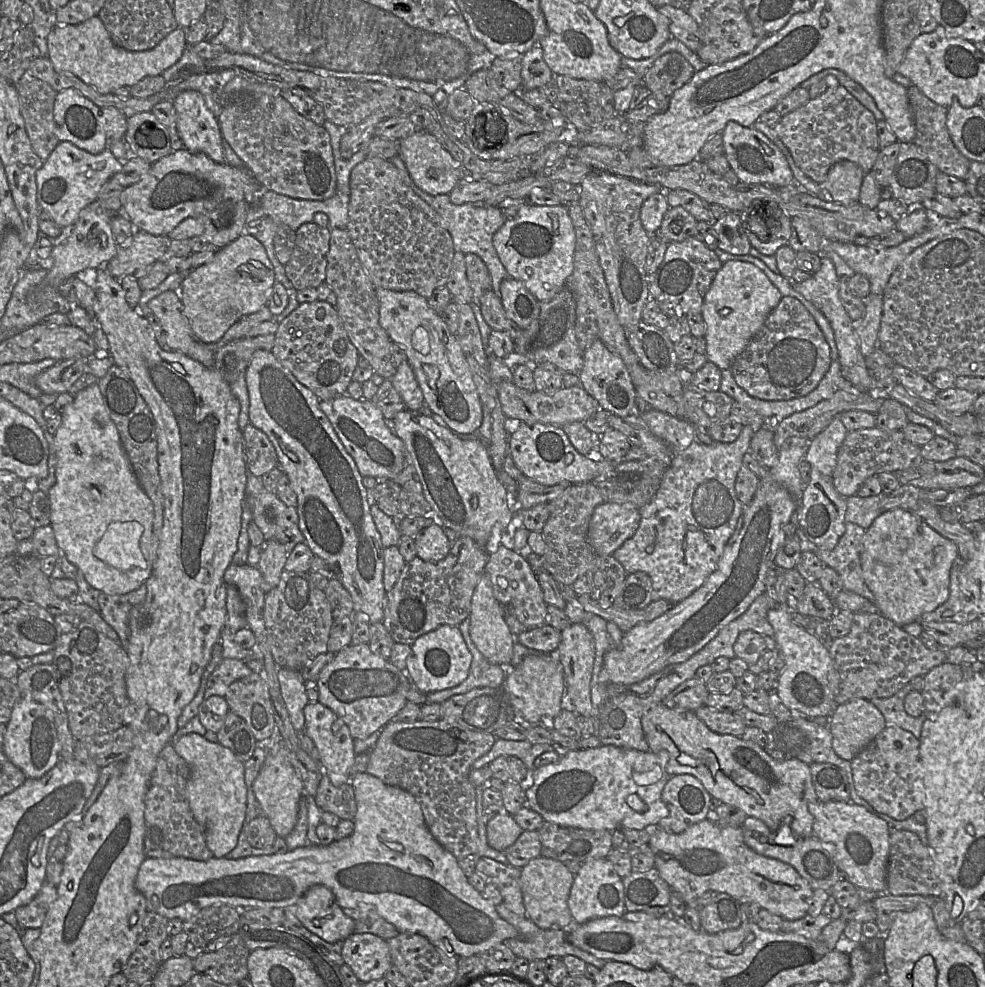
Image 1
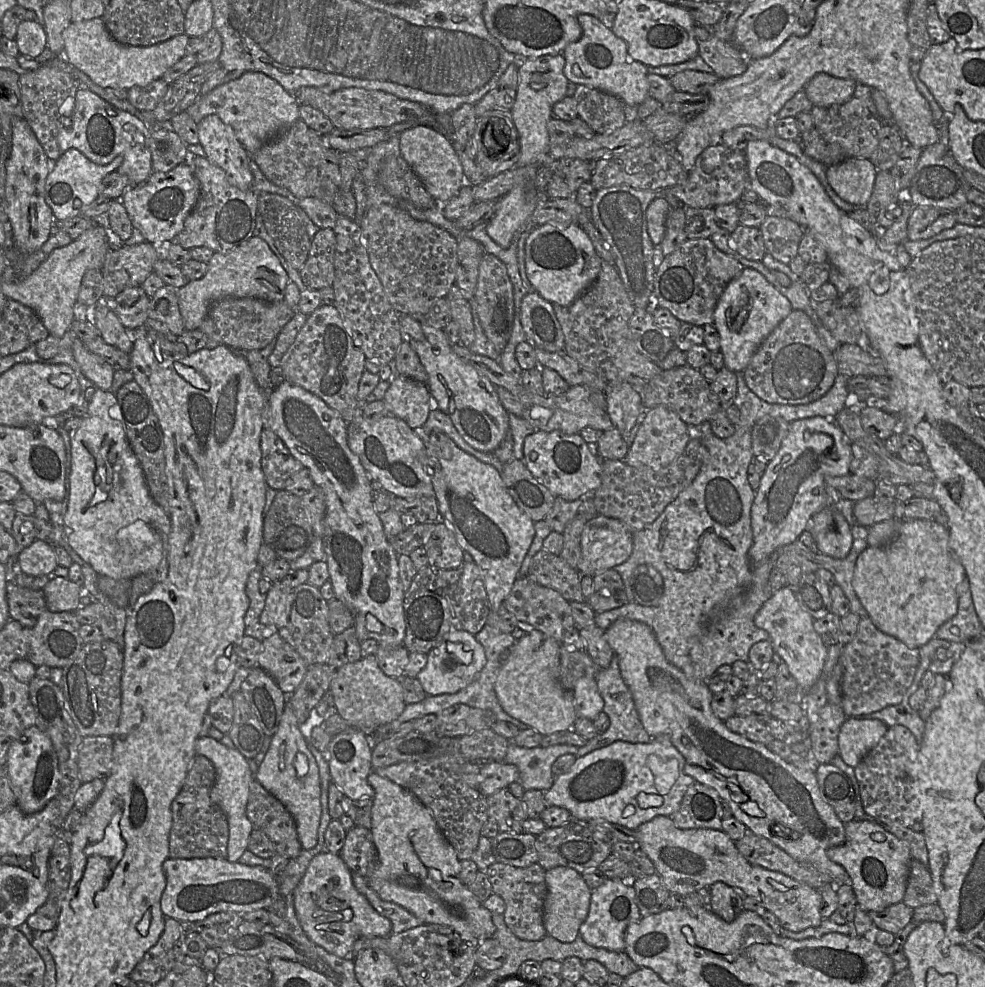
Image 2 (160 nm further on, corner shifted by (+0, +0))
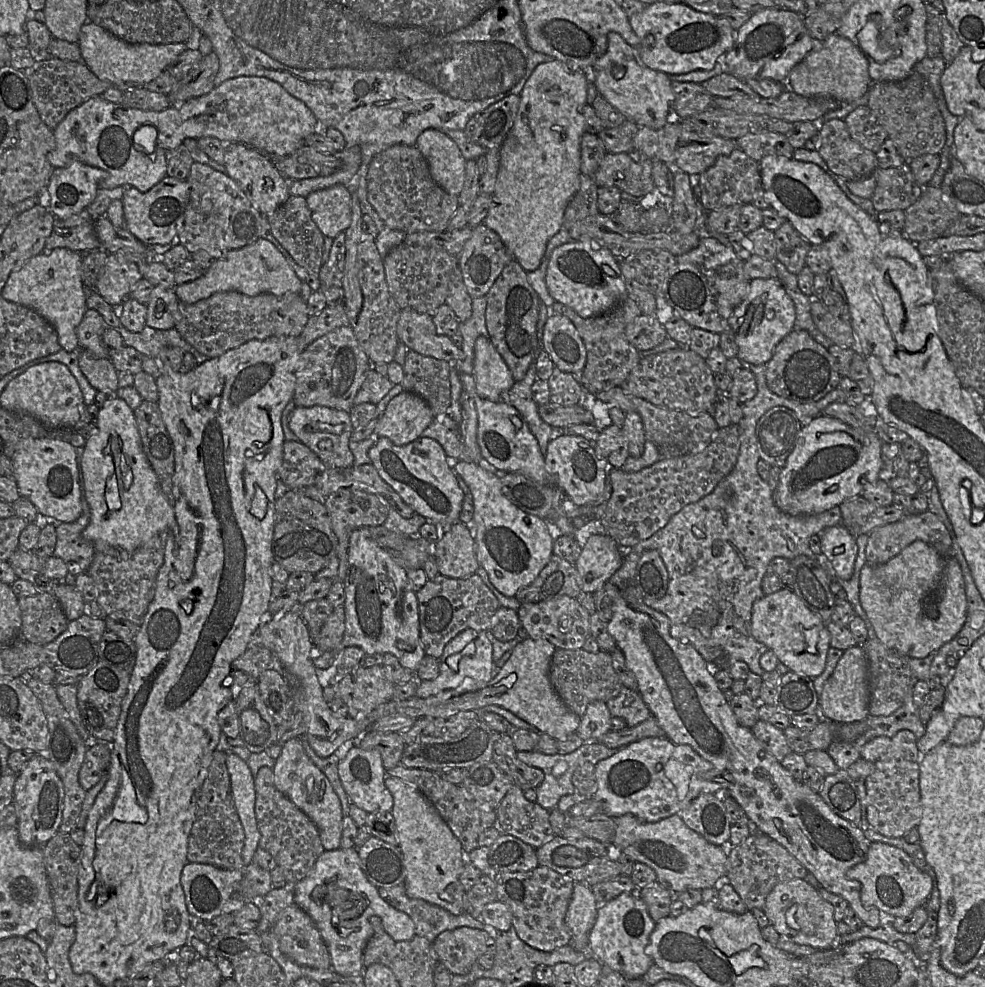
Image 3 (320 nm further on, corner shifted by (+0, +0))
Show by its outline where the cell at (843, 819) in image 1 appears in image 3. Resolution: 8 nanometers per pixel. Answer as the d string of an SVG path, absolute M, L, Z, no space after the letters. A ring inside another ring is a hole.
M870 842L866 860L851 867L847 877L860 882L864 907L876 907L895 917L907 916L922 906L933 888L931 877L918 869L905 851L883 842Z

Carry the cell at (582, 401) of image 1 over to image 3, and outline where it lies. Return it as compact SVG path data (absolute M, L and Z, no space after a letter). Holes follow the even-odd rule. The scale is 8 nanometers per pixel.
M402 309L398 337L410 350L422 355L455 363L463 356L451 337L439 334L432 316L412 309Z

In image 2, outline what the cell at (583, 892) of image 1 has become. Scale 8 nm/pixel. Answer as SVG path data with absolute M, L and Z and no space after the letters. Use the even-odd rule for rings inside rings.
M607 879L601 886L591 891L589 912L579 928L579 936L593 947L624 952L626 930L641 917L631 880Z

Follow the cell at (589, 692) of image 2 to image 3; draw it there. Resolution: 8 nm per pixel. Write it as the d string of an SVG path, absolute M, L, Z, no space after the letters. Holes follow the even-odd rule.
M593 701L581 718L576 733L585 742L600 742L603 735L611 731L612 715L603 701Z

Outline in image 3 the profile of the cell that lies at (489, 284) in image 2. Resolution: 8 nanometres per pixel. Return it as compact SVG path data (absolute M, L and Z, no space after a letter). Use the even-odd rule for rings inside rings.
M515 260L504 267L485 297L488 337L511 371L513 379L520 381L542 350L541 331L538 329L541 300L527 279L527 272Z

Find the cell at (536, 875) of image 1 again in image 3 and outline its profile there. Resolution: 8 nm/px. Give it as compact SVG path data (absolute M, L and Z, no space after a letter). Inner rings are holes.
M582 882L575 883L565 915L565 924L570 930L571 938L589 934L594 925L597 910L598 904L591 887Z

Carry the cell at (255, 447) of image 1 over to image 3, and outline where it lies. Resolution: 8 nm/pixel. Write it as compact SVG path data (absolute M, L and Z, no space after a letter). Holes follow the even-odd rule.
M285 441L283 461L278 478L290 490L299 490L314 485L315 480L327 467L319 457L300 441Z

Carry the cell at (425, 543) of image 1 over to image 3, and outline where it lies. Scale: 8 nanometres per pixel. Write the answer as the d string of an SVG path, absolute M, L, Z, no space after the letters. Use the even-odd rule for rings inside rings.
M457 521L444 528L440 538L434 542L439 573L450 578L466 578L475 574L480 563L474 538L467 526Z

